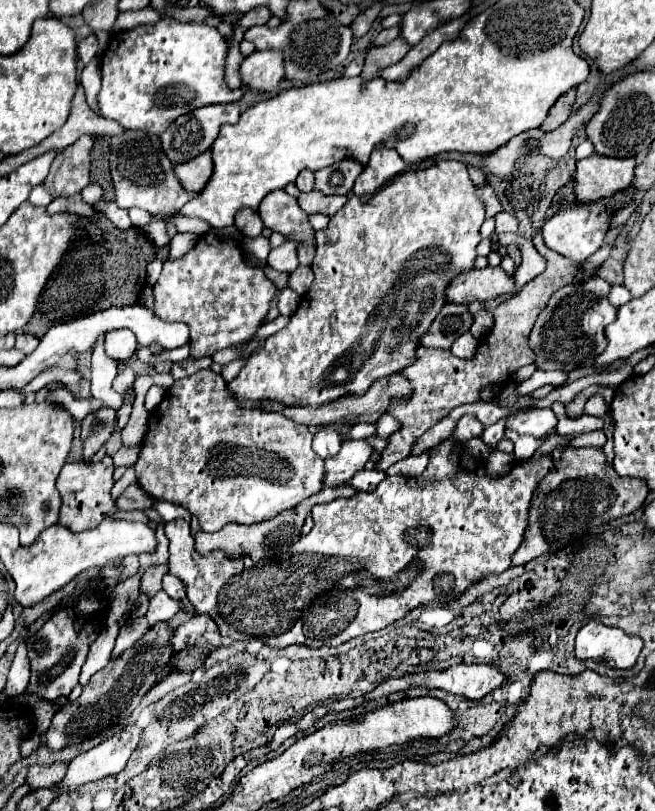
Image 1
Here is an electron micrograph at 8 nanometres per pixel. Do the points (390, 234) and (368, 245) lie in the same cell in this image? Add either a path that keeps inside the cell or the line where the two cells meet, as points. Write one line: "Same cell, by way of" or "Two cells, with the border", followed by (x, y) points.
Same cell, by way of (379, 239)

